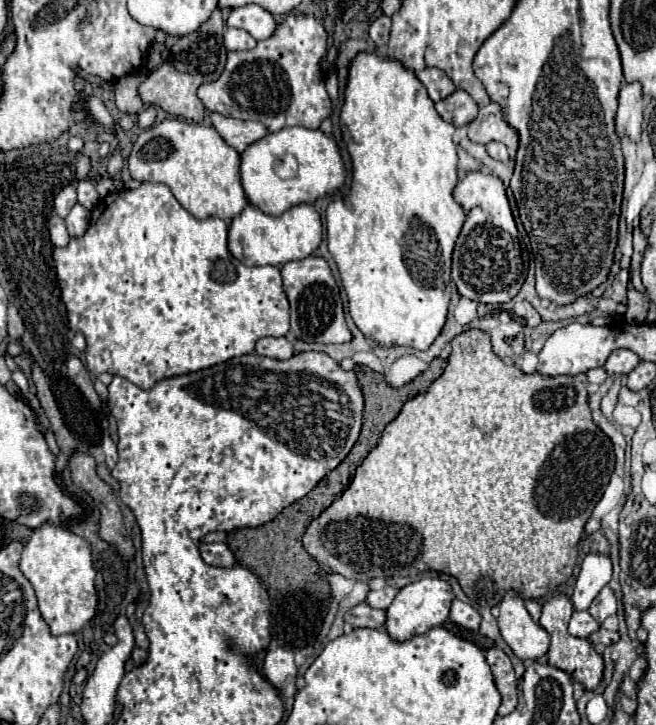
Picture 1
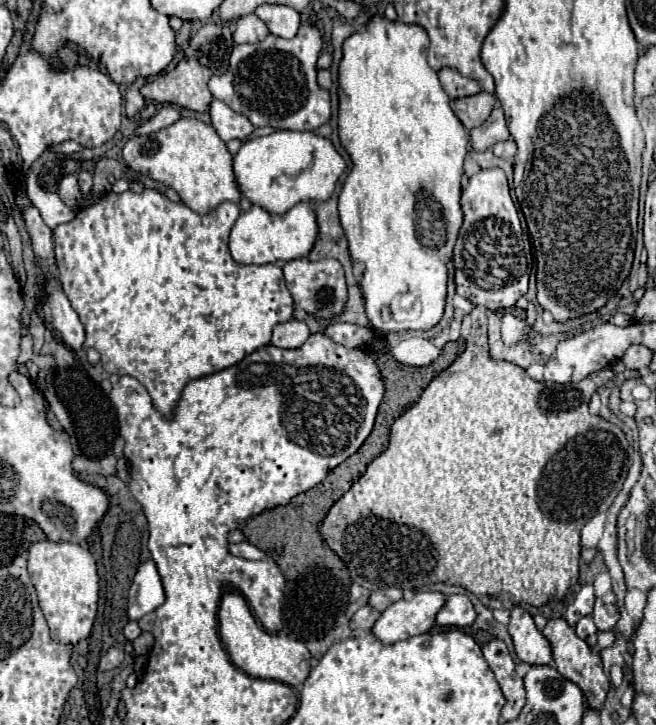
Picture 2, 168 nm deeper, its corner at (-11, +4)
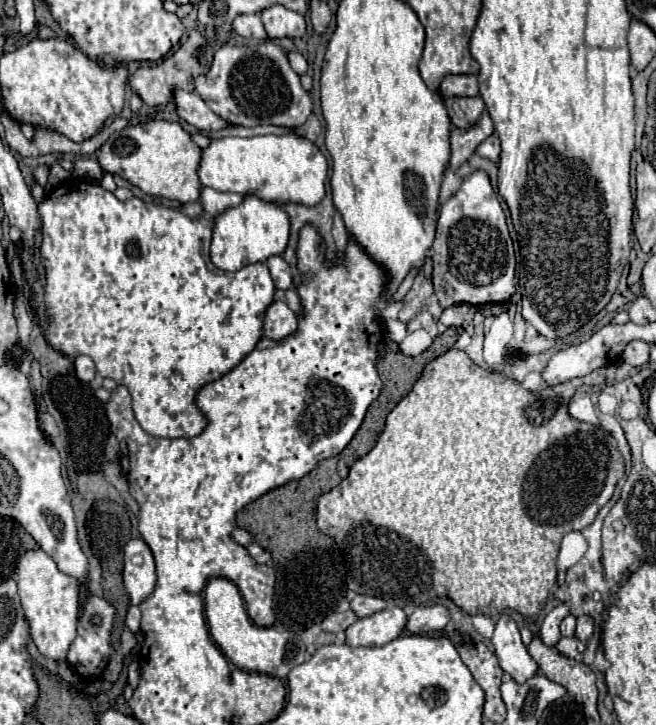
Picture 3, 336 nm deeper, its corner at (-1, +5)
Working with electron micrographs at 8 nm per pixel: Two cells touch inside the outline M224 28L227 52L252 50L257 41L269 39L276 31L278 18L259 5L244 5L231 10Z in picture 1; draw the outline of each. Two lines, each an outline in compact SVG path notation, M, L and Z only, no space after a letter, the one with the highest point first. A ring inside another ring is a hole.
M244 5L231 10L225 26L244 29L257 41L269 39L276 31L278 18L259 5Z
M225 26L224 44L227 52L252 50L256 43L257 40L244 29Z

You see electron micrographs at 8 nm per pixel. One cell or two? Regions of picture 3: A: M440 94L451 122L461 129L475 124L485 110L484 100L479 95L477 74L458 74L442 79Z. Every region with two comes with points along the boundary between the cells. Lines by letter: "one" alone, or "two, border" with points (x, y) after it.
A: two, border (478, 95), (446, 96), (444, 98)

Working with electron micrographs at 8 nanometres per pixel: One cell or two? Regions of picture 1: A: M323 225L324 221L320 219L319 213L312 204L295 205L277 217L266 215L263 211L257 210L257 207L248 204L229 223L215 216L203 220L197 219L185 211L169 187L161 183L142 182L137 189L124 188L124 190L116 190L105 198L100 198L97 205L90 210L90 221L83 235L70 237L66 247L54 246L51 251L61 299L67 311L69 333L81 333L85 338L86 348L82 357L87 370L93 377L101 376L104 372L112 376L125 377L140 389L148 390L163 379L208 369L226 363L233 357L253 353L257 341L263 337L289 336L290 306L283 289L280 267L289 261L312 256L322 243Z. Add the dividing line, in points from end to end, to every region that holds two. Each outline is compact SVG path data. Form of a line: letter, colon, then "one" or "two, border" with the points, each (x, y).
A: two, border (229, 223), (226, 228), (225, 245), (235, 258), (246, 265), (273, 265), (279, 268)

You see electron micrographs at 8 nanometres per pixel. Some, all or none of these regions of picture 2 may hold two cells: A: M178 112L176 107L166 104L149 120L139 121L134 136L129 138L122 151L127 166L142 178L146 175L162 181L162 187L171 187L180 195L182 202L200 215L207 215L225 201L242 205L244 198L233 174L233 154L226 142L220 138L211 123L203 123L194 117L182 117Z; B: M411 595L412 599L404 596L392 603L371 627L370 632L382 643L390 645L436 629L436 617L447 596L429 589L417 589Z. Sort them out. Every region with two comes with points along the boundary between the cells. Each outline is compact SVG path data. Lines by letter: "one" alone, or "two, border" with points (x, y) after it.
A: two, border (181, 116), (156, 132), (134, 136)
B: one

